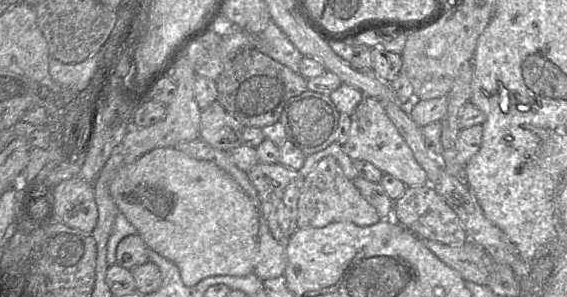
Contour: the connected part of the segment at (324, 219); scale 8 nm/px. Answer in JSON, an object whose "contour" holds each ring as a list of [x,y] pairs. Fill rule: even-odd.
{"contour":[[[332,156],[321,159],[304,178],[297,211],[297,229],[321,228],[340,221],[349,221],[364,227],[374,225],[381,220],[376,209],[361,195],[353,181],[344,175]]]}

